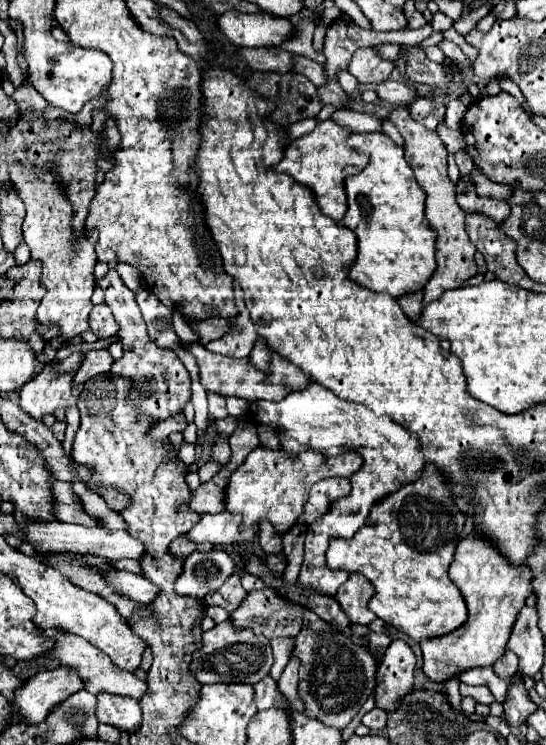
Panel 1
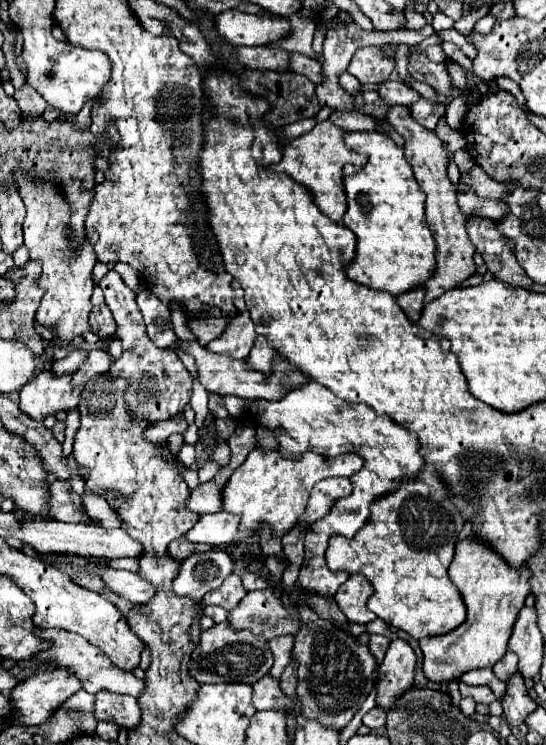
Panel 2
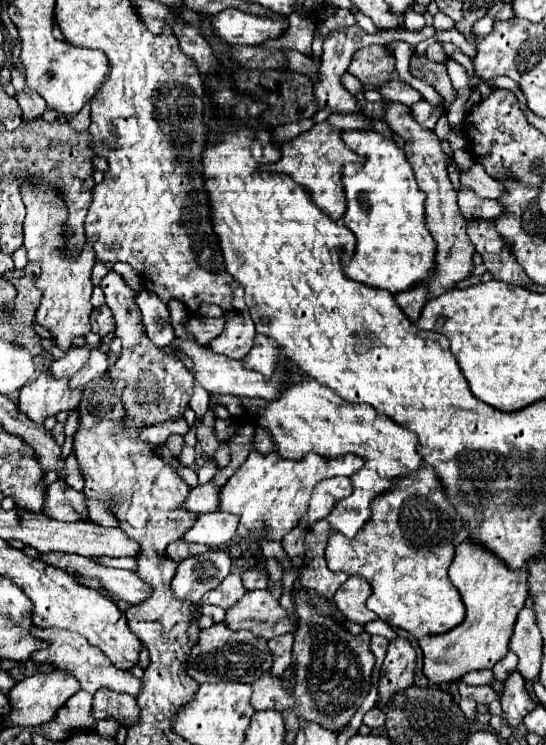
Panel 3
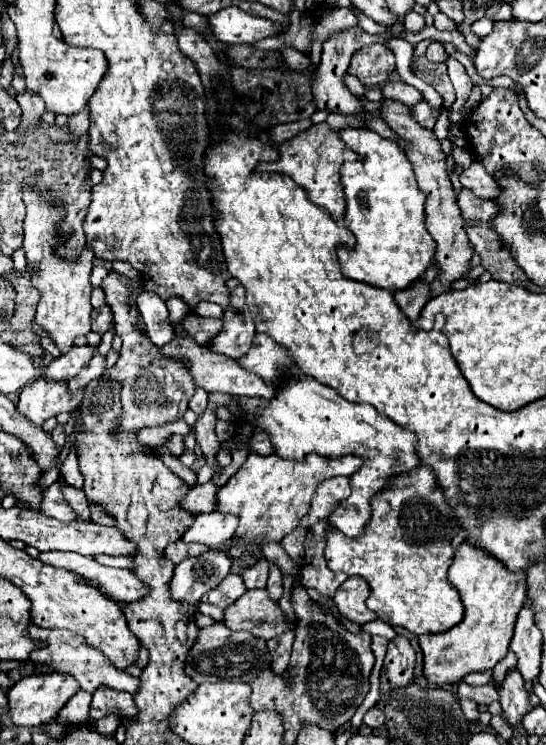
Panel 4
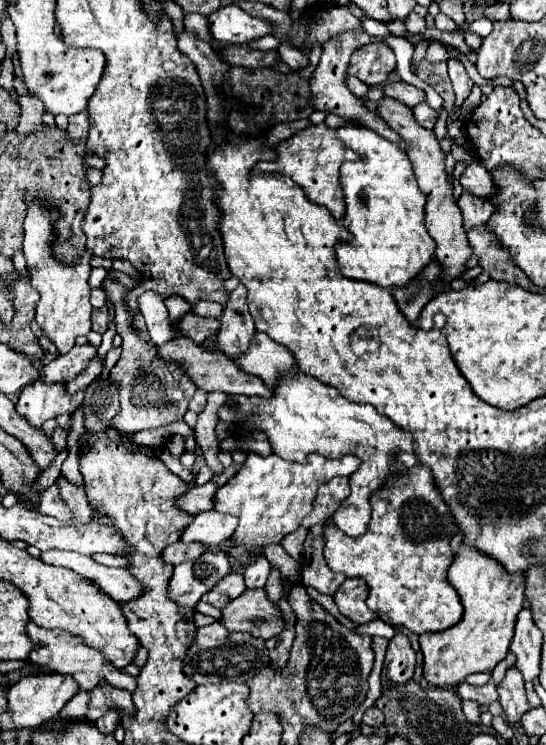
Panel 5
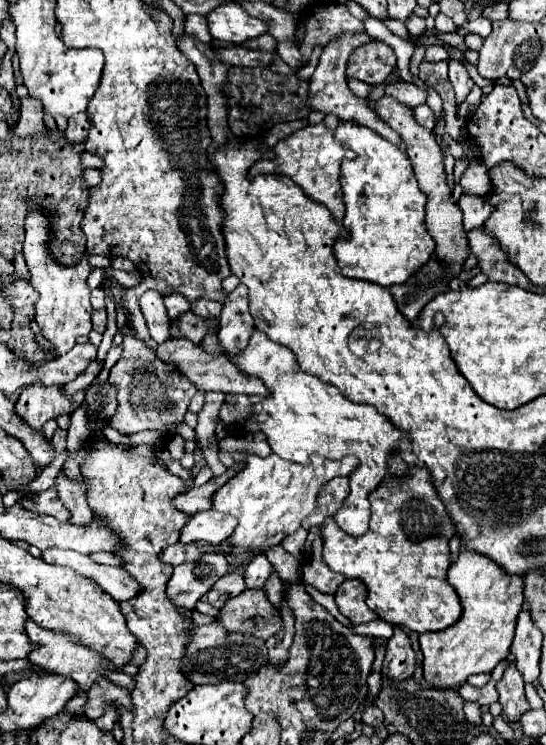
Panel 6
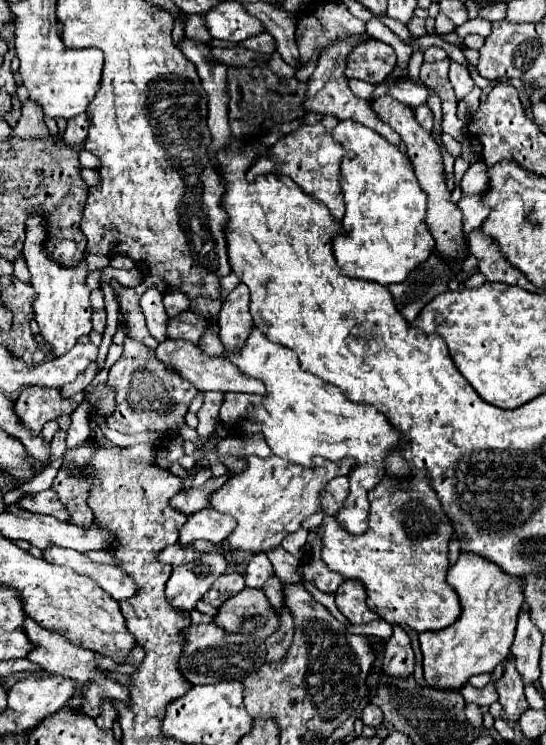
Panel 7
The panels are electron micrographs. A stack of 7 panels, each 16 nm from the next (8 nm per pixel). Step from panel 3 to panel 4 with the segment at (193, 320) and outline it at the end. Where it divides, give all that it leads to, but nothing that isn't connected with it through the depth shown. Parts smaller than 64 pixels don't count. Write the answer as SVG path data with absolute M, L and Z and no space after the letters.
M186 314L182 320L182 330L196 342L196 344L206 344L210 338L214 338L222 328L222 320L216 318L202 318L198 314Z

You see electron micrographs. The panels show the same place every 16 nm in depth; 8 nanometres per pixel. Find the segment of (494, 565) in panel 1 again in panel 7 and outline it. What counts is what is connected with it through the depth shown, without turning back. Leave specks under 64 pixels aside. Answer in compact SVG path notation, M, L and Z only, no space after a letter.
M460 554L458 562L448 570L448 584L458 592L462 612L450 628L422 632L420 648L428 686L460 690L472 676L492 674L494 668L508 658L524 596L522 582L516 576L508 576L496 564L474 554Z

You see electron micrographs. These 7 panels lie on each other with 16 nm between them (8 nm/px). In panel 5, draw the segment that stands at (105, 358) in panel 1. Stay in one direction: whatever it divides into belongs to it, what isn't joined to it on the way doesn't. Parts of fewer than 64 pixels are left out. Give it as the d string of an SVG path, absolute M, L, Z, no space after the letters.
M94 358L94 360L88 364L88 368L84 368L84 372L80 372L80 376L76 376L76 380L72 380L72 382L66 384L66 392L68 392L68 394L74 394L74 392L78 392L78 390L84 390L94 378L100 376L102 368L104 368L104 360Z

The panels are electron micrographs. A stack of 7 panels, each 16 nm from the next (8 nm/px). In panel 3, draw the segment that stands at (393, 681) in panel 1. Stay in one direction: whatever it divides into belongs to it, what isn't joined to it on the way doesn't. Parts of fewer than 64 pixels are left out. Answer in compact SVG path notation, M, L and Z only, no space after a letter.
M396 636L388 644L388 652L380 672L380 702L388 704L390 696L414 680L414 666L416 666L416 652L412 650L410 642L402 636Z

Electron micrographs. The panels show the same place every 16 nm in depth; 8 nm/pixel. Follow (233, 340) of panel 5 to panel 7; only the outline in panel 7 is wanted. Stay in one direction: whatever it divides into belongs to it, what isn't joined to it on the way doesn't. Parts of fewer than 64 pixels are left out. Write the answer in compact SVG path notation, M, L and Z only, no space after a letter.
M244 284L236 286L226 296L222 310L218 314L218 324L220 340L226 348L236 350L244 344L252 326L252 316L248 312L248 288Z

